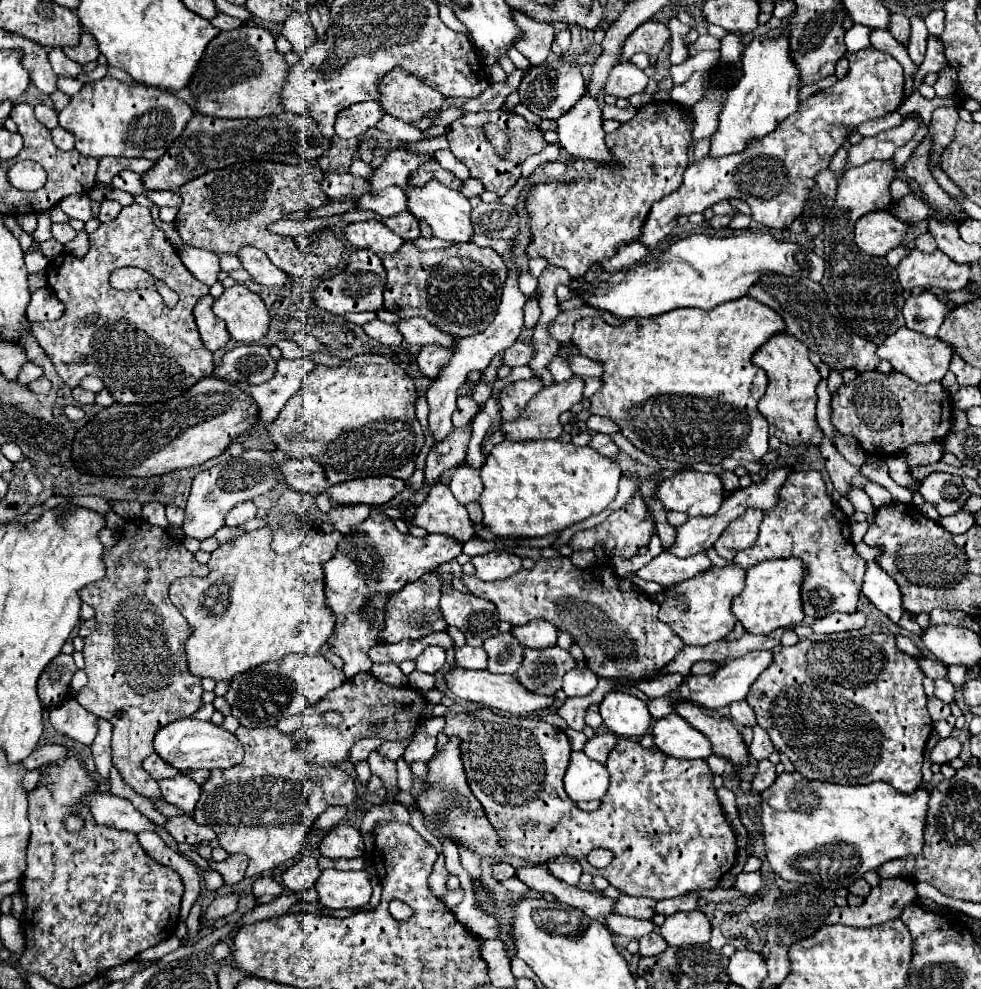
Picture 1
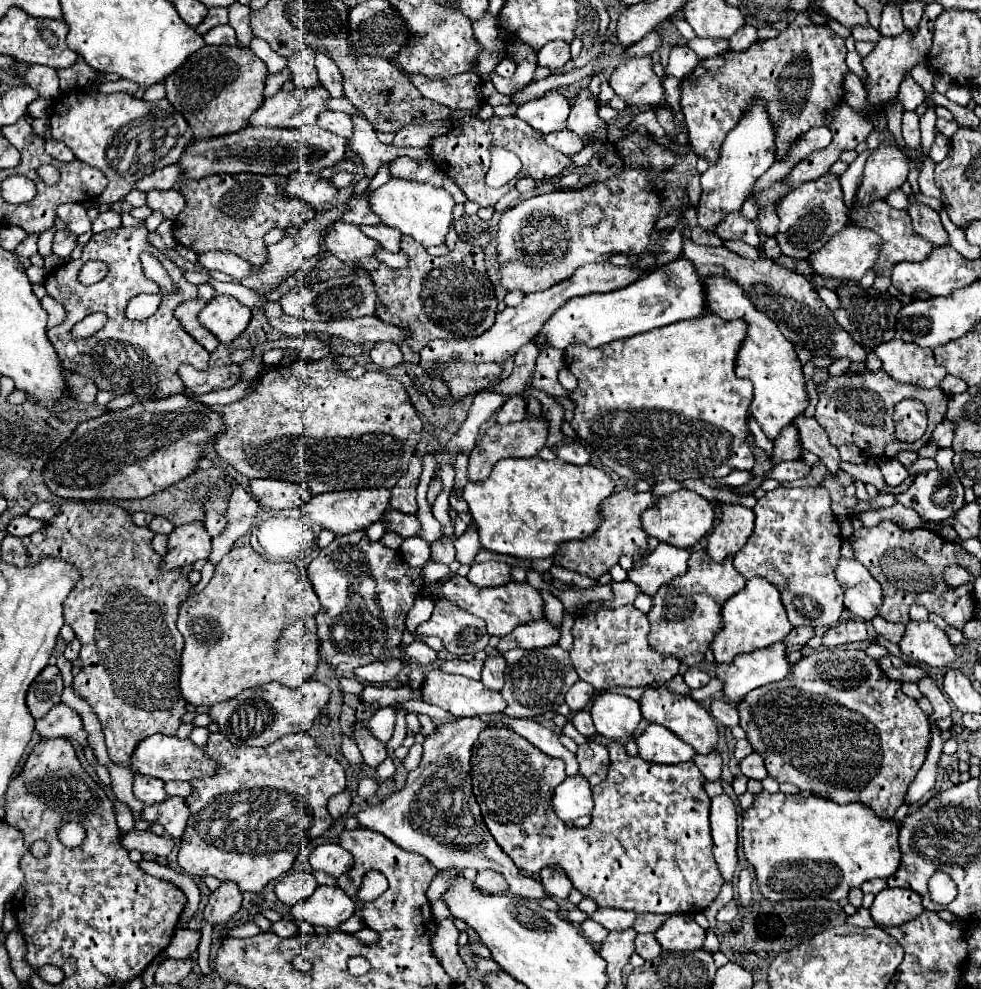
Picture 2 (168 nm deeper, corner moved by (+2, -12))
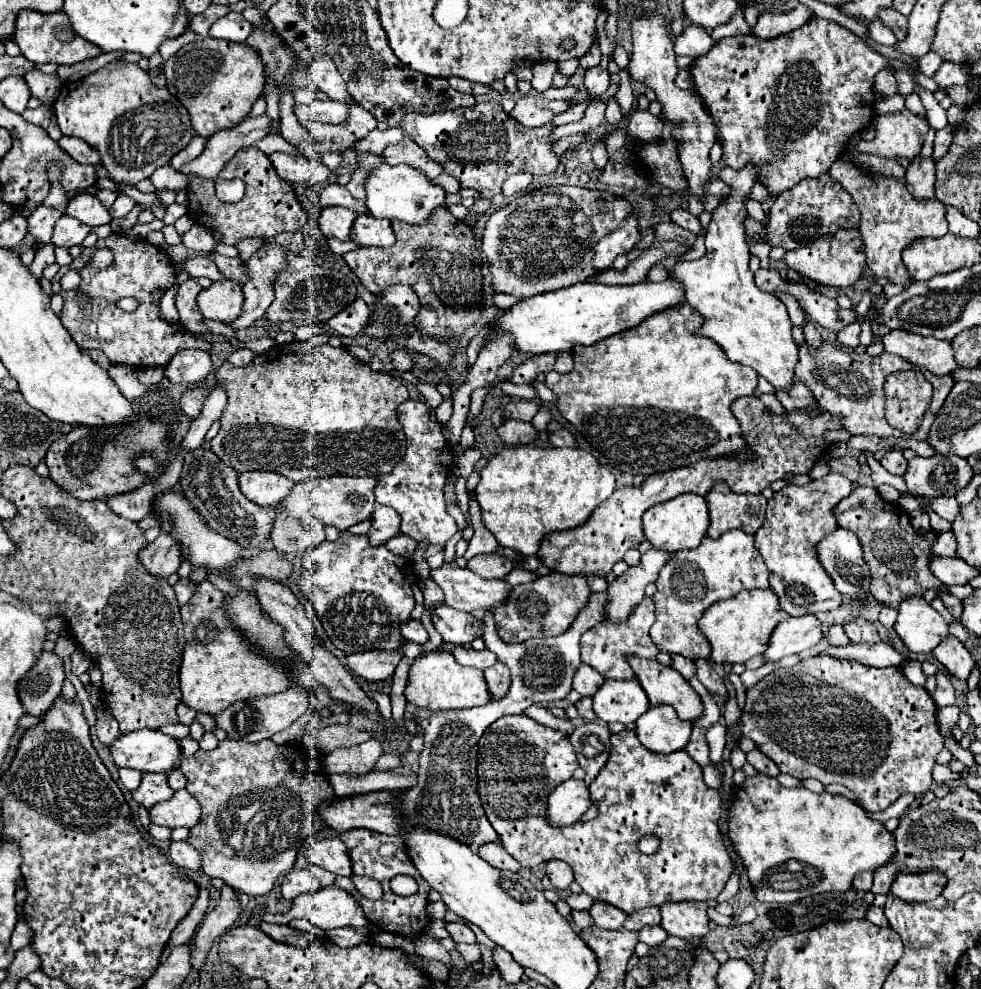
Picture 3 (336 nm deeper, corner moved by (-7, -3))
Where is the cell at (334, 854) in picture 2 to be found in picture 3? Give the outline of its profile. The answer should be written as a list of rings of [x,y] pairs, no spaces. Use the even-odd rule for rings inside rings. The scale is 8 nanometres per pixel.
[[[320,839],[312,845],[312,849],[306,851],[306,859],[312,865],[324,867],[336,875],[352,875],[352,859],[342,843],[342,839]]]

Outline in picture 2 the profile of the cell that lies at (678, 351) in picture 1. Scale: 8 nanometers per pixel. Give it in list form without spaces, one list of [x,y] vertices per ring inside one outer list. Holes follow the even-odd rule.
[[[705,314],[697,320],[681,320],[629,340],[605,344],[605,348],[567,348],[565,364],[569,364],[579,382],[569,394],[569,400],[575,404],[571,428],[599,456],[603,466],[621,478],[681,482],[703,476],[723,478],[733,470],[751,470],[755,456],[747,442],[747,414],[753,400],[753,384],[737,378],[733,366],[743,338],[743,320],[727,322]]]

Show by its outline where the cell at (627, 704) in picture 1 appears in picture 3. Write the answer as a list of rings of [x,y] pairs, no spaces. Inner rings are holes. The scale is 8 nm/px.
[[[606,679],[594,695],[594,713],[604,723],[622,723],[630,727],[648,711],[648,707],[648,697],[636,679]]]

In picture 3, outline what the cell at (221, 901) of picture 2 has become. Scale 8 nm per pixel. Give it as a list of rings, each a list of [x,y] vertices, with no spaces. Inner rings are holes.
[[[224,885],[220,889],[220,901],[206,915],[202,927],[198,929],[198,935],[192,941],[192,969],[202,967],[212,941],[220,937],[224,931],[228,931],[232,923],[238,919],[238,915],[240,915],[238,895],[230,885]]]

